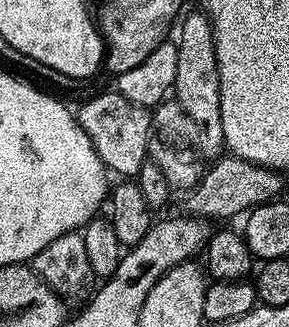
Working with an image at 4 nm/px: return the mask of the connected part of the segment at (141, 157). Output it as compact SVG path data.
M109 90L86 101L80 112L78 108L78 119L109 173L116 175L117 172L120 178L139 176L142 166L149 159L148 139L152 121L149 109L130 102L118 91Z

